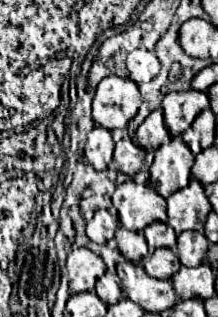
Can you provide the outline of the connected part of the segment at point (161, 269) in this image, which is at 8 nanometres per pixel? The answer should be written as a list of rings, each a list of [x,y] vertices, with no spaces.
[[[162,247],[162,249],[156,249],[152,255],[148,255],[144,261],[142,261],[146,273],[150,277],[156,277],[156,279],[170,279],[178,267],[178,259],[176,255]]]

